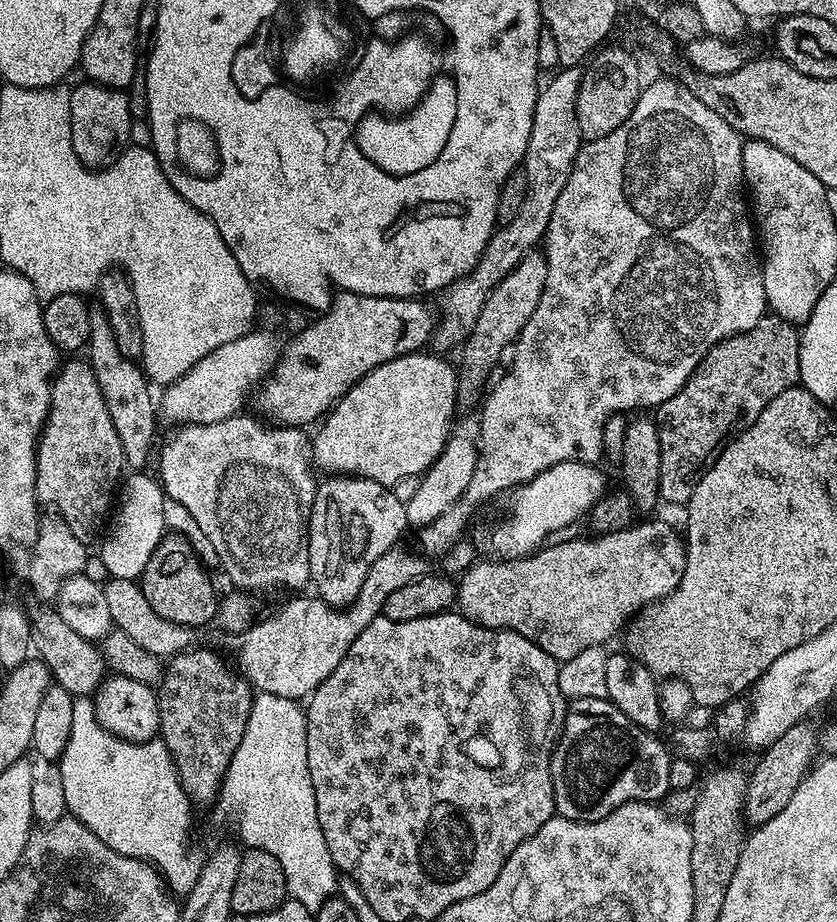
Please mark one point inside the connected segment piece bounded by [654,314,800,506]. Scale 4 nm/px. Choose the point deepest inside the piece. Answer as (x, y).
(738, 377)

